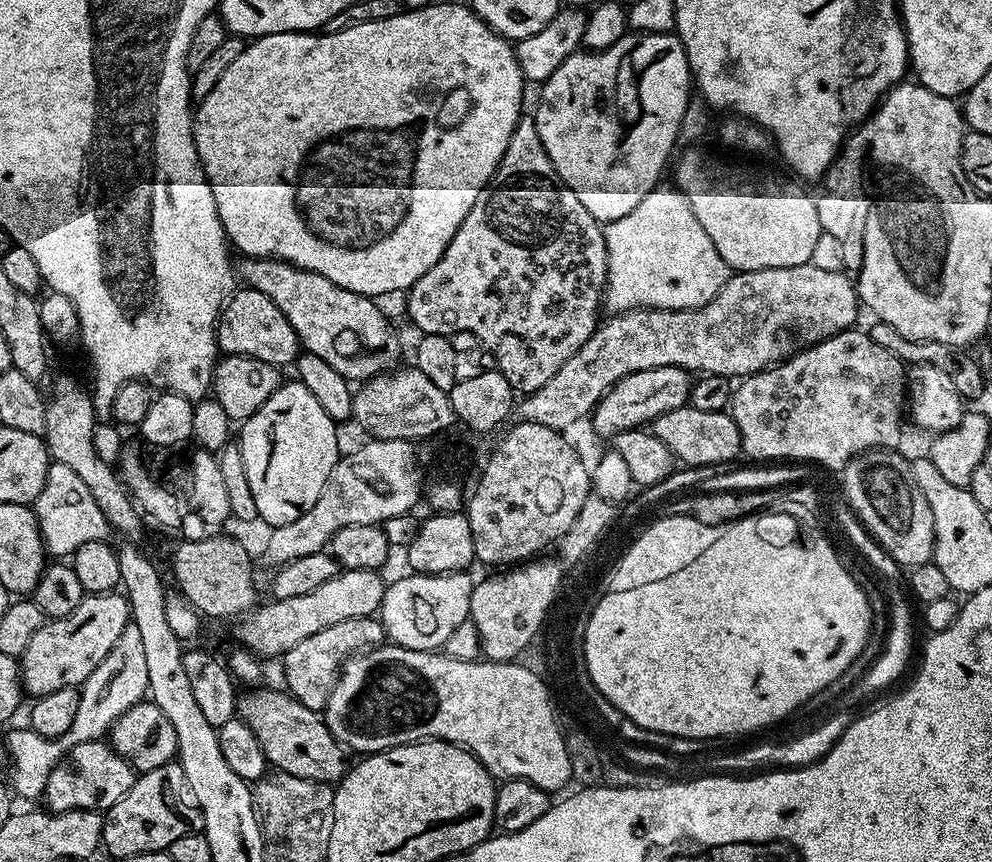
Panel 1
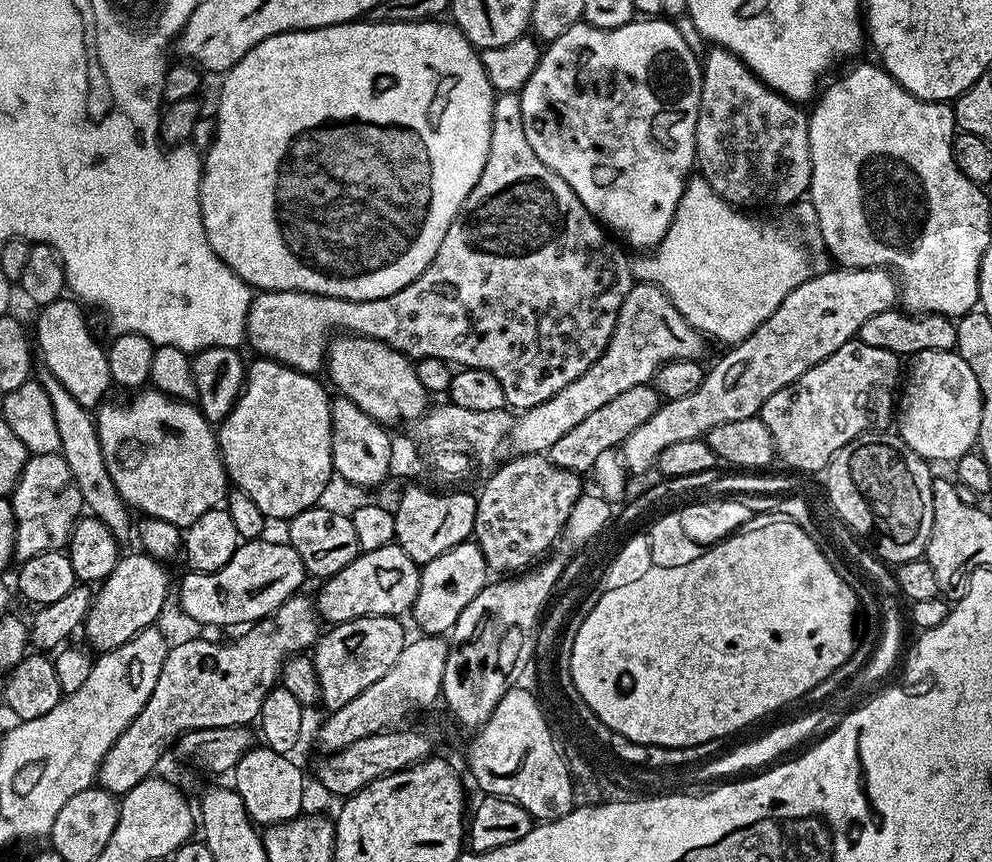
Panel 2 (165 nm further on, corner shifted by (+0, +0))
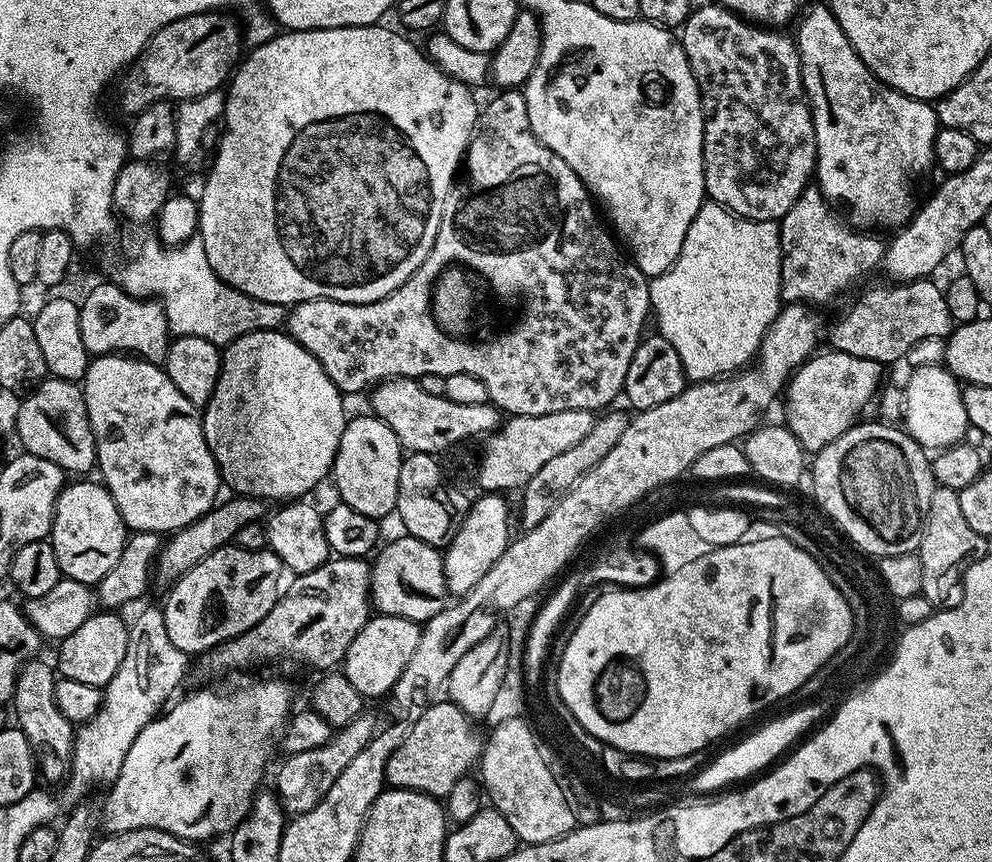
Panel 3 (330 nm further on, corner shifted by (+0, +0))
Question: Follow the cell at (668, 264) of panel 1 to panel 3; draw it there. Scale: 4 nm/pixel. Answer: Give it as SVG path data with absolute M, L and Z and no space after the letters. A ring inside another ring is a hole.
M705 202L698 210L698 214L694 218L694 222L690 222L690 230L686 230L686 242L682 242L682 250L678 254L678 258L670 266L670 270L666 270L661 276L654 276L649 279L648 289L650 290L650 302L652 303L651 311L654 313L654 324L658 327L659 335L666 338L666 342L670 342L670 346L674 346L674 350L678 350L678 358L682 358L682 366L684 367L684 375L689 381L699 382L702 380L715 380L721 376L730 376L734 372L739 372L740 369L749 367L755 361L759 351L762 338L766 334L768 327L774 322L774 318L780 313L782 301L780 298L780 271L782 270L782 250L780 249L780 225L775 220L747 220L741 216L736 216L730 210L726 210L721 204Z

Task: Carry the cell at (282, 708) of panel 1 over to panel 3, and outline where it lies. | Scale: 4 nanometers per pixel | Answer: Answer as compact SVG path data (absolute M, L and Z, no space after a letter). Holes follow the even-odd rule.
M437 702L431 704L414 722L414 730L406 734L402 746L390 754L390 762L386 764L385 781L391 787L405 788L421 792L427 796L446 798L450 790L454 790L459 780L465 779L468 772L480 763L480 754L484 751L485 737L475 728L473 717L465 714L454 703Z

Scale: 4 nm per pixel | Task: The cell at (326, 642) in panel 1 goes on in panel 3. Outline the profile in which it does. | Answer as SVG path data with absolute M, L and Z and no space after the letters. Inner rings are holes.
M373 615L358 630L358 638L350 642L350 650L346 650L342 661L342 671L346 678L354 685L354 690L366 698L372 696L387 697L392 687L398 682L402 670L406 670L406 662L418 650L418 638L421 625L415 620L398 618L397 616Z

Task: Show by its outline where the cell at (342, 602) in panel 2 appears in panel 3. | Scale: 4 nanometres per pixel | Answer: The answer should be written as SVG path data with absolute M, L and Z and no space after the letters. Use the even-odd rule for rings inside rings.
M400 534L397 540L386 544L375 553L370 564L372 569L370 600L375 611L385 616L423 622L434 618L434 614L448 607L450 593L446 586L441 549L407 534Z

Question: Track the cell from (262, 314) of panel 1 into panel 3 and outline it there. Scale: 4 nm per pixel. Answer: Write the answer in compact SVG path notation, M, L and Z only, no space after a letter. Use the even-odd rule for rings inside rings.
M500 90L495 94L497 96L485 108L483 105L482 111L476 117L476 131L473 132L468 151L464 154L462 175L446 198L434 246L430 254L426 254L422 266L414 270L412 277L402 282L398 290L378 302L351 304L337 300L307 300L291 305L286 316L288 335L294 337L307 352L314 354L314 358L318 358L322 370L326 370L326 374L341 394L364 391L367 393L382 381L393 380L399 376L419 378L426 374L443 377L450 374L474 374L474 378L482 378L489 401L495 404L501 413L508 416L537 416L558 414L558 410L586 410L596 414L615 405L612 403L615 402L616 396L618 400L623 393L630 358L634 358L634 350L641 342L642 333L645 331L644 323L647 320L649 323L650 320L652 303L648 289L649 277L644 276L642 270L638 270L636 263L618 243L617 237L607 227L604 229L600 225L600 220L596 217L597 205L584 187L583 180L578 178L578 174L574 174L574 170L570 170L570 166L566 166L566 162L562 162L562 158L558 158L558 154L549 150L532 133L523 91Z

